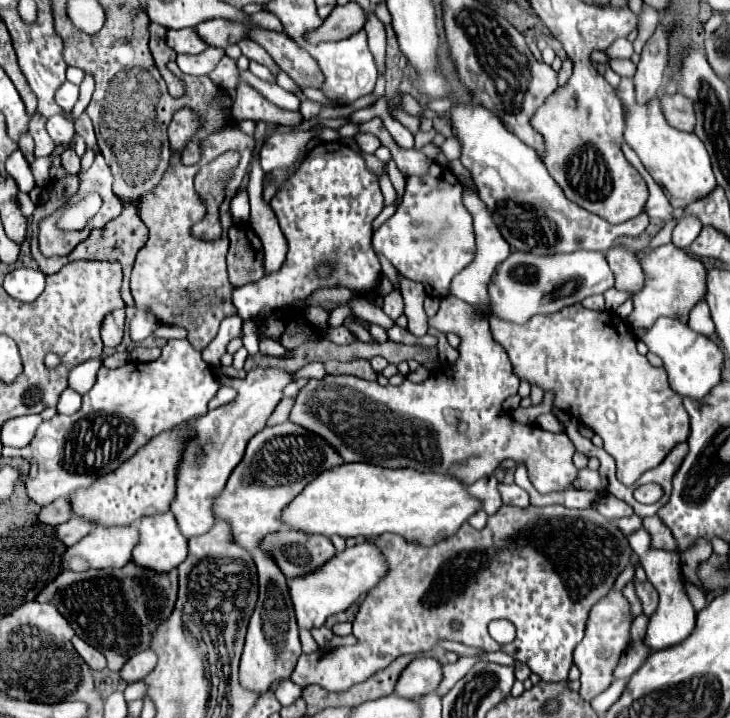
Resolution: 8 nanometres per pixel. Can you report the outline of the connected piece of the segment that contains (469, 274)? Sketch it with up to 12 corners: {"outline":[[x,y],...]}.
{"outline":[[473,188],[463,204],[473,216],[477,252],[453,278],[451,294],[485,308],[495,266],[511,254]]}

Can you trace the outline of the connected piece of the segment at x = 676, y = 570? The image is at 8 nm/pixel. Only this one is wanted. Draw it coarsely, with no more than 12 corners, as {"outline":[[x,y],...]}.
{"outline":[[643,528],[629,536],[659,606],[645,644],[653,652],[693,632],[695,610],[681,582],[681,560],[651,550]]}

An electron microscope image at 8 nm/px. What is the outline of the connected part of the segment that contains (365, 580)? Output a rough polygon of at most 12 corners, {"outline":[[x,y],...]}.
{"outline":[[359,540],[317,570],[287,578],[299,628],[323,626],[387,568]]}

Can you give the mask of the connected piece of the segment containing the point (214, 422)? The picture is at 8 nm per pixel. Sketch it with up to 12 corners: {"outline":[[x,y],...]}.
{"outline":[[213,370],[237,398],[197,418],[177,470],[181,534],[215,524],[211,506],[265,428],[291,374]]}

